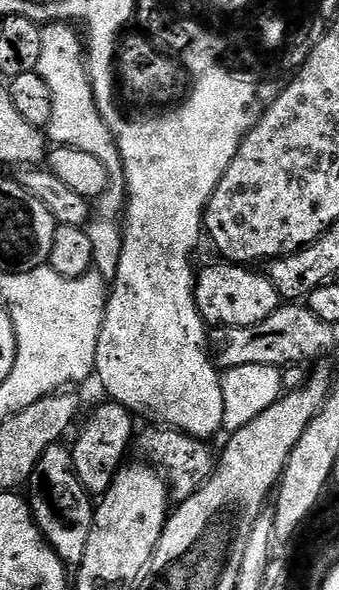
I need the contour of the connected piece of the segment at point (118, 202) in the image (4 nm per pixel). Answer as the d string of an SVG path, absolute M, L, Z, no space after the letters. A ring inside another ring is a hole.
M53 22L43 26L41 36L41 60L39 73L49 84L49 92L53 96L53 120L45 128L45 134L55 146L72 146L81 152L89 152L89 156L97 156L101 164L105 164L107 181L112 191L97 200L97 214L90 223L89 233L95 249L94 269L114 272L121 264L121 248L123 247L123 226L121 215L127 205L127 181L125 180L125 164L121 160L121 152L117 148L111 129L95 103L95 93L91 87L91 75L87 73L85 61L85 42L74 25L65 22Z

